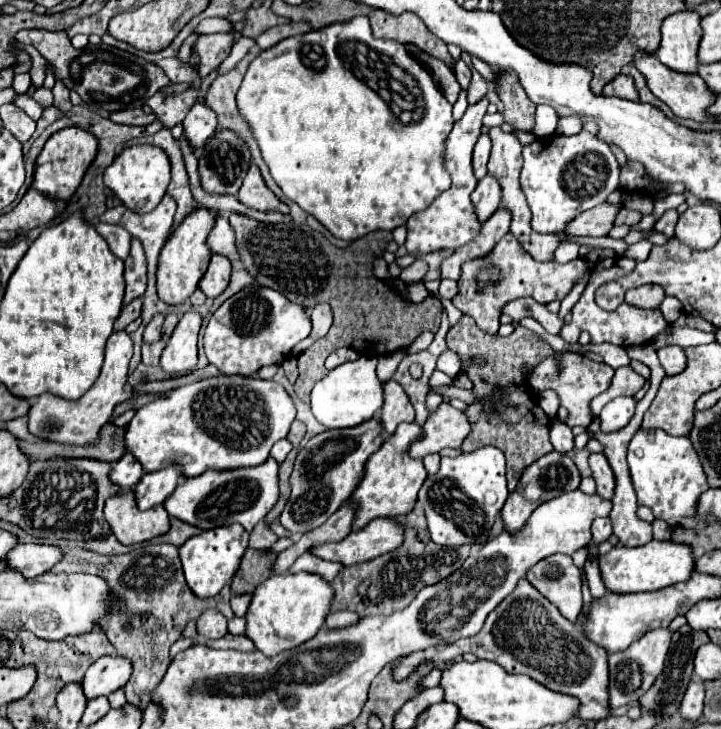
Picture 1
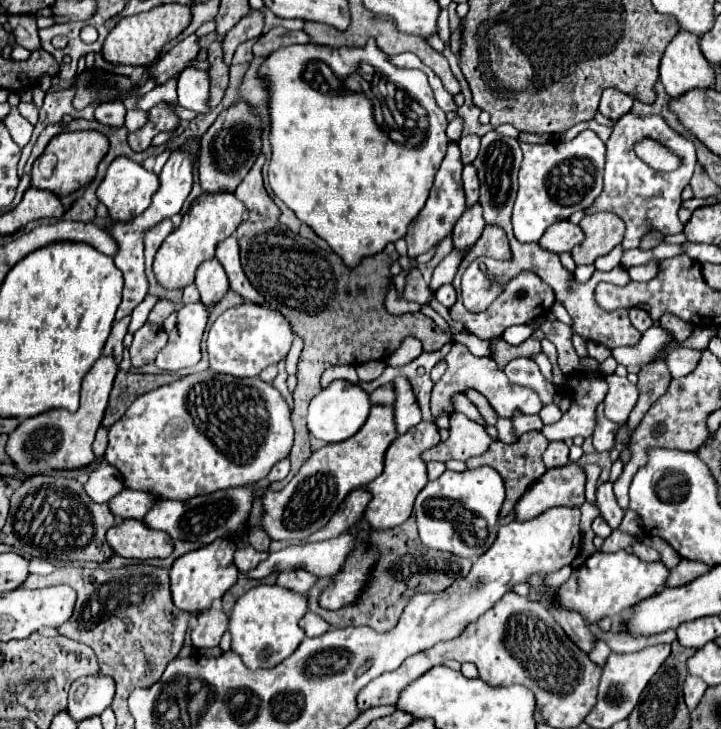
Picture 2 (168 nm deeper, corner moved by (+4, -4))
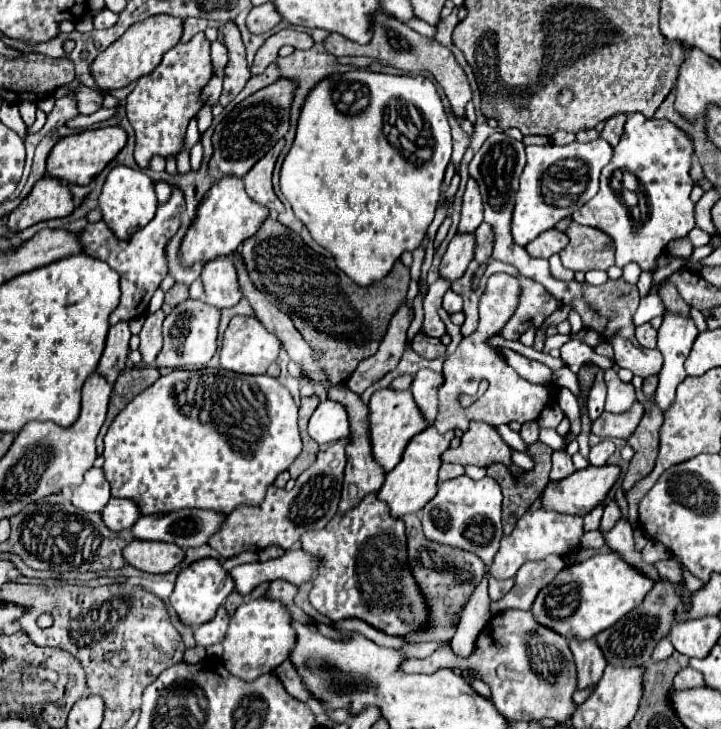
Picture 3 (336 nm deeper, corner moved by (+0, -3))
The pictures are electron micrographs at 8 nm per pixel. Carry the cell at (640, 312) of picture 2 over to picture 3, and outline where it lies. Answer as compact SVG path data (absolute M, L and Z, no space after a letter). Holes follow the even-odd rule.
M644 323L640 327L636 327L636 339L642 347L646 349L656 349L656 331L652 329L650 323Z

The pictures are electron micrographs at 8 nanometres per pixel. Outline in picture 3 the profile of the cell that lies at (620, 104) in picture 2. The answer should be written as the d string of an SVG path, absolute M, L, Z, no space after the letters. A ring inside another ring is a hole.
M618 115L618 117L608 119L608 121L606 121L606 127L604 127L602 133L600 133L600 137L606 139L612 147L616 147L618 141L620 141L620 135L622 135L622 127L624 127L624 123L626 123L626 117L624 117L624 115Z

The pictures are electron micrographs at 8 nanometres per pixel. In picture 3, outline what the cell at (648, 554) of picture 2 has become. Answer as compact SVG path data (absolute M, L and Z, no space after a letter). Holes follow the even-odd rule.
M666 559L666 561L658 561L656 563L656 569L660 573L660 577L672 581L672 583L684 583L684 577L682 577L682 567L678 561L674 559Z

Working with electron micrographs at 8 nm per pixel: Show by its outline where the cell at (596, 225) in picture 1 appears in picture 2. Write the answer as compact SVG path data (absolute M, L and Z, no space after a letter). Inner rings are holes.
M564 220L564 222L556 222L552 224L544 236L540 238L540 246L544 250L550 250L550 252L570 252L572 246L578 246L580 242L584 240L584 230L580 230L578 224L572 224L570 220Z

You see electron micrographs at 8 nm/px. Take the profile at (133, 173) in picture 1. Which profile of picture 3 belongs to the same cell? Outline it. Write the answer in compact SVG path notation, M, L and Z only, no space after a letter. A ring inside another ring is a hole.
M118 165L108 173L98 201L100 201L102 221L112 229L112 233L120 241L126 241L128 237L132 237L132 233L136 233L138 229L148 225L148 221L152 221L156 207L158 207L152 179L144 171L130 169L124 165Z

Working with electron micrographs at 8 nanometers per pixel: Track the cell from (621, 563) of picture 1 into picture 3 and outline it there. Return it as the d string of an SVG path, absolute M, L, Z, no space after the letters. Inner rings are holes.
M598 553L582 563L566 565L546 587L540 589L530 611L540 625L548 625L548 629L562 637L586 641L640 605L652 585L654 583L648 577L626 565L616 553Z

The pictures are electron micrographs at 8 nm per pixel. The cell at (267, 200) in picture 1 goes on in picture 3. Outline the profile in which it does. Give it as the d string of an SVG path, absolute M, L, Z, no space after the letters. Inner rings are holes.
M284 141L276 143L248 173L246 173L246 193L258 201L260 205L266 205L270 211L284 211L284 205L282 201L276 197L274 189L272 189L272 171L274 171L274 165L278 161L278 155L284 147Z

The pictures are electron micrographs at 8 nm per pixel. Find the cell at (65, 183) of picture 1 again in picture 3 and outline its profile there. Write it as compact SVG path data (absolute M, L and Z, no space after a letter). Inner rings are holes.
M118 125L116 127L86 129L86 131L68 135L54 145L54 149L48 157L48 173L52 177L58 177L58 179L66 181L66 183L88 185L124 149L126 141L128 141L128 133Z

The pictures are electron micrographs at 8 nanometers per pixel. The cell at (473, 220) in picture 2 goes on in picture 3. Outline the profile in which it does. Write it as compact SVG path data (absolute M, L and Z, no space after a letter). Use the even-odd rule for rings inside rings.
M472 233L456 235L450 241L448 251L442 257L440 277L446 279L448 283L454 283L456 279L460 279L464 275L464 271L468 269L472 259L474 259L474 235Z

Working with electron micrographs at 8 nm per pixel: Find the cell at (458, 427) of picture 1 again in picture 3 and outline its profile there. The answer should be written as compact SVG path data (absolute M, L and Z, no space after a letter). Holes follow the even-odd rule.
M472 421L470 429L464 433L458 449L448 449L442 455L444 463L460 463L460 465L478 465L488 467L494 463L504 463L512 471L512 477L518 479L524 469L516 467L512 461L510 445L500 437L496 427L486 425L482 421Z

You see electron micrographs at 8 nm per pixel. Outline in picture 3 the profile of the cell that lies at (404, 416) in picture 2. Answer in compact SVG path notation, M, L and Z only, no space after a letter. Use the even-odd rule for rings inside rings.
M420 369L414 375L414 383L412 383L412 395L418 403L418 407L422 409L426 421L432 425L438 413L438 389L444 383L444 377L432 369Z

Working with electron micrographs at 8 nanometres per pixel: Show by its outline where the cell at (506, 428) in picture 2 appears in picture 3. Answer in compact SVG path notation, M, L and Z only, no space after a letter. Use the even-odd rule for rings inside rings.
M532 421L532 423L524 423L524 425L522 425L522 431L520 431L522 439L524 439L528 445L540 441L540 439L538 439L538 433L540 433L540 427L538 427L536 421Z

